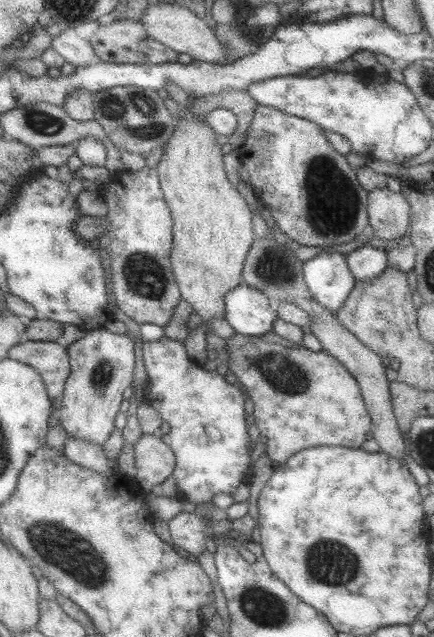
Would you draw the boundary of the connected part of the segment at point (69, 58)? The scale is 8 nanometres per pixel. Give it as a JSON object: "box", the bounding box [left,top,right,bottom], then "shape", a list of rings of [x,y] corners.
{"box":[51,25,98,66],"shape":[[[74,25],[68,27],[64,32],[53,38],[51,47],[59,52],[67,62],[74,66],[88,66],[98,59],[94,48],[88,40],[80,38],[74,32]]]}

